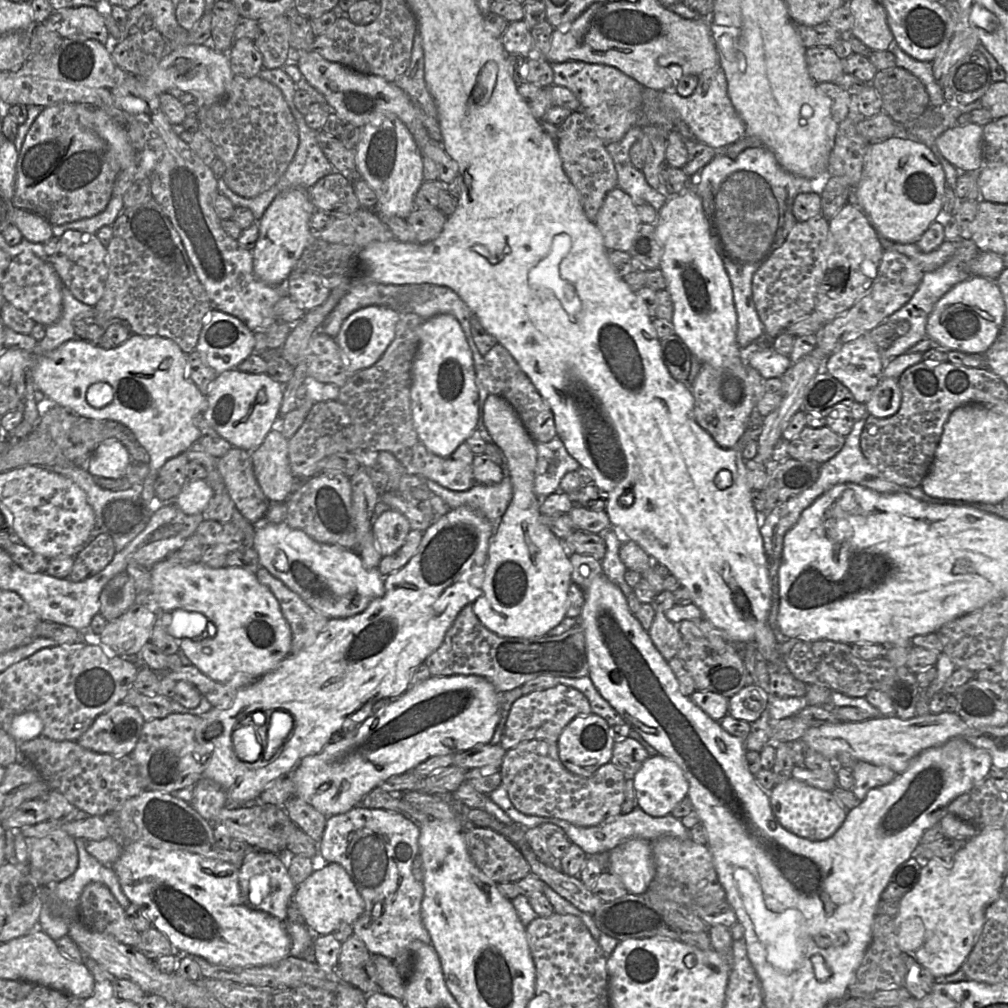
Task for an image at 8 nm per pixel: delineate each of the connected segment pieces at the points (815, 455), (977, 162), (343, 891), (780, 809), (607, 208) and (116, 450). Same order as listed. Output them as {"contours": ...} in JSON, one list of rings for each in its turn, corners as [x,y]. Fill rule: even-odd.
{"contours":[[[[806,426],[788,444],[788,455],[798,460],[823,464],[837,455],[843,448],[845,437],[833,432],[828,426],[812,428]]],[[[969,123],[947,129],[936,139],[942,156],[960,172],[979,172],[985,165],[983,127]]],[[[328,863],[297,886],[294,901],[304,918],[304,925],[314,935],[332,934],[341,924],[353,923],[362,915],[365,903],[346,870],[337,863]]],[[[794,779],[776,784],[769,792],[769,799],[776,820],[786,830],[812,841],[826,840],[842,826],[847,810],[835,799],[832,792],[821,790]]],[[[617,186],[607,193],[595,224],[608,251],[629,252],[642,221],[631,197]]],[[[108,438],[94,450],[88,471],[94,477],[118,479],[125,475],[131,460],[127,448],[115,438]]]]}

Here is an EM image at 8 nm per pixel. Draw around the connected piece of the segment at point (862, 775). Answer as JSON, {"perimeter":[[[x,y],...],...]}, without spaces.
{"perimeter":[[[858,761],[853,768],[853,793],[859,801],[865,799],[869,790],[890,783],[898,775],[886,766]]]}

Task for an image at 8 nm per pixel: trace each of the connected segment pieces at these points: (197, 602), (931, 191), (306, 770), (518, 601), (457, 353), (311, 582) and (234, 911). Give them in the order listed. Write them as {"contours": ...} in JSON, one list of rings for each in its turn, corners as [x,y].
{"contours":[[[[164,558],[156,562],[150,568],[150,574],[151,574],[151,583],[152,583],[152,589],[151,589],[152,598],[158,604],[160,609],[164,611],[171,611],[171,612],[175,610],[197,612],[202,614],[207,619],[207,621],[210,621],[215,626],[214,635],[209,637],[207,636],[207,632],[204,631],[205,628],[204,621],[196,619],[195,621],[189,621],[189,623],[187,623],[182,619],[181,622],[175,620],[175,622],[177,622],[175,626],[178,625],[178,628],[180,627],[186,628],[186,632],[188,633],[176,634],[174,631],[174,634],[172,634],[174,637],[176,637],[176,643],[179,646],[180,650],[184,652],[184,654],[192,662],[192,664],[196,668],[198,668],[203,674],[213,679],[214,681],[225,682],[238,672],[245,672],[254,677],[262,677],[264,674],[274,670],[283,659],[289,656],[289,652],[291,648],[291,639],[292,639],[289,624],[281,612],[280,605],[277,599],[266,586],[264,586],[257,580],[255,573],[248,572],[240,567],[235,567],[235,566],[210,568],[201,562],[173,562],[173,560],[167,560],[166,558]]],[[[891,137],[881,142],[871,143],[868,147],[867,153],[864,158],[864,168],[862,171],[862,177],[858,185],[852,188],[858,200],[859,208],[864,212],[875,231],[879,236],[883,236],[886,239],[900,244],[916,244],[926,230],[930,227],[932,223],[937,221],[937,218],[943,207],[943,195],[946,188],[946,177],[944,169],[939,162],[935,154],[929,149],[925,144],[912,139],[912,138],[901,138],[901,137]]],[[[451,675],[451,676],[430,676],[426,680],[411,686],[404,694],[394,699],[384,709],[380,709],[366,718],[359,726],[356,734],[352,737],[345,737],[338,742],[328,743],[321,752],[307,756],[302,759],[296,767],[295,773],[295,797],[313,806],[316,810],[329,818],[333,815],[343,814],[360,804],[362,798],[375,787],[378,787],[384,780],[406,773],[415,769],[420,763],[434,756],[456,754],[473,748],[478,744],[490,743],[495,729],[500,721],[500,710],[498,704],[498,692],[494,686],[485,678],[476,675]]],[[[489,394],[484,402],[483,421],[493,443],[498,445],[505,456],[505,470],[512,484],[512,499],[491,537],[487,561],[481,586],[482,595],[473,605],[473,611],[480,622],[501,637],[547,636],[566,617],[572,564],[570,552],[564,541],[556,537],[542,522],[539,510],[541,499],[534,491],[535,468],[537,464],[536,442],[525,429],[514,408],[502,397]]],[[[451,314],[424,319],[412,365],[411,411],[419,441],[435,455],[450,456],[477,429],[478,389],[472,351]]],[[[285,521],[281,522],[279,524],[267,524],[267,523],[260,523],[260,525],[255,525],[255,535],[253,540],[253,549],[258,554],[259,564],[261,567],[266,568],[274,577],[281,580],[289,589],[291,589],[293,592],[298,594],[310,607],[312,607],[314,610],[322,613],[329,619],[331,618],[347,618],[353,615],[356,615],[363,610],[367,608],[367,606],[375,599],[380,598],[385,593],[385,587],[384,587],[384,577],[376,568],[367,568],[362,563],[362,560],[355,551],[344,548],[339,545],[333,545],[333,544],[325,544],[320,543],[315,540],[313,540],[311,537],[309,537],[305,532],[291,528]]],[[[128,842],[111,868],[130,903],[142,908],[152,926],[162,932],[173,947],[189,955],[202,957],[215,965],[238,967],[274,965],[290,956],[291,941],[286,923],[245,904],[239,886],[239,866],[187,851]]]]}

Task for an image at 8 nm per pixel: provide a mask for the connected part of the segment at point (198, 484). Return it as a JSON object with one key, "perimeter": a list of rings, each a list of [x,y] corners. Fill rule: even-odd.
{"perimeter":[[[188,480],[173,503],[185,514],[194,515],[207,509],[213,495],[214,491],[206,480]]]}

